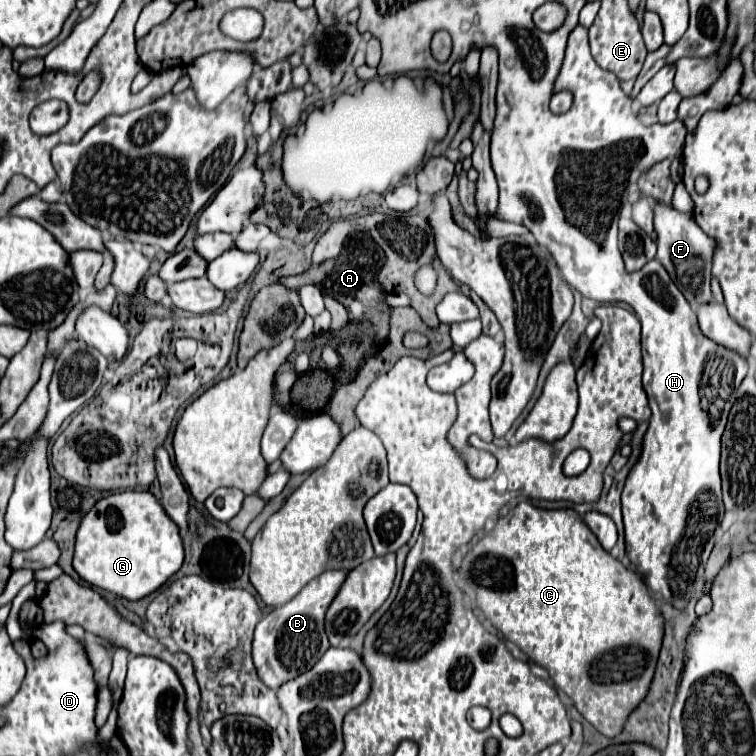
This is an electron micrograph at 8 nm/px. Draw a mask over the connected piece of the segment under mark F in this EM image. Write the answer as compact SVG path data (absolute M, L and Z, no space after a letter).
M655 201L653 211L655 211L653 225L657 233L657 259L661 261L661 265L673 277L675 285L687 297L691 307L713 301L709 281L711 281L711 267L713 267L717 241L713 241L713 237L703 233L703 229L693 221L693 215L689 213L681 213L671 205L665 205L663 201Z

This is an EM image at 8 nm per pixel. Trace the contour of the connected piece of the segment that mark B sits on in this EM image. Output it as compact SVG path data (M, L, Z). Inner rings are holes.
M331 569L321 573L321 577L309 581L309 585L305 585L297 597L281 607L275 607L259 621L253 637L253 661L261 681L267 687L279 689L283 683L309 671L331 647L325 633L325 613L343 587L347 575L349 569Z

